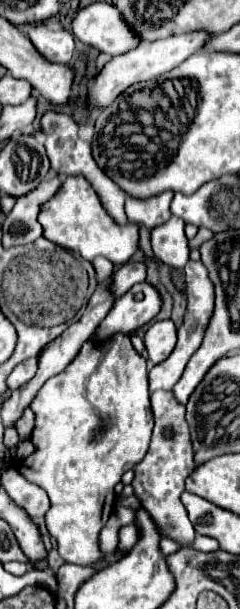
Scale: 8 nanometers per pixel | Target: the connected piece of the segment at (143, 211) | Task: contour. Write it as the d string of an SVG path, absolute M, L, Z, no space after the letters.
M162 191L160 195L154 195L152 199L126 199L126 215L132 223L142 223L148 229L154 229L162 223L166 223L172 213L170 213L170 201L174 193L172 191Z

